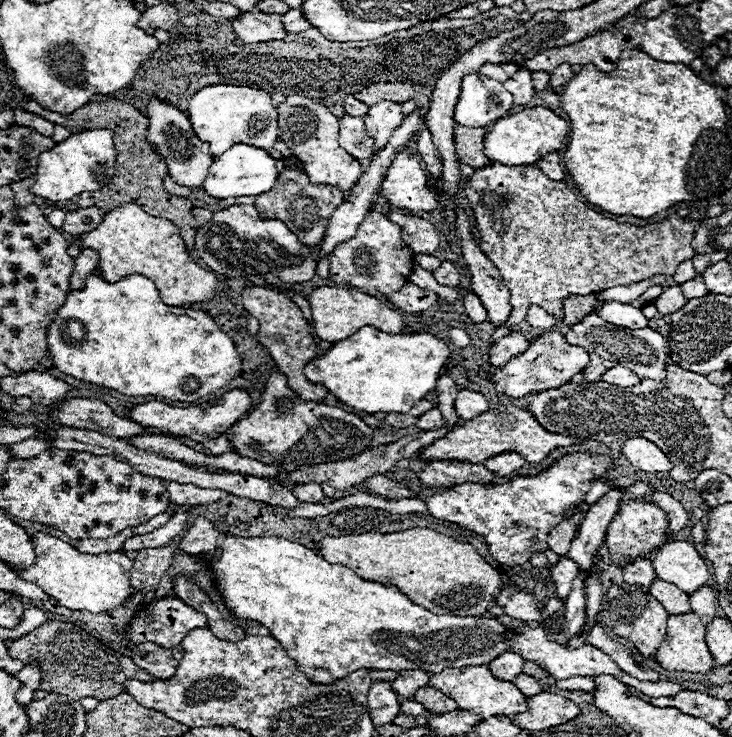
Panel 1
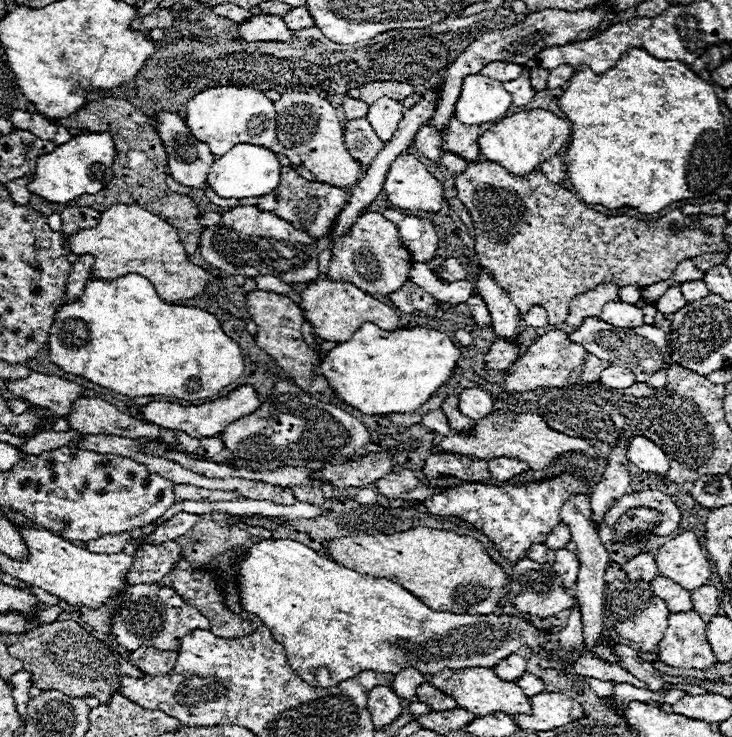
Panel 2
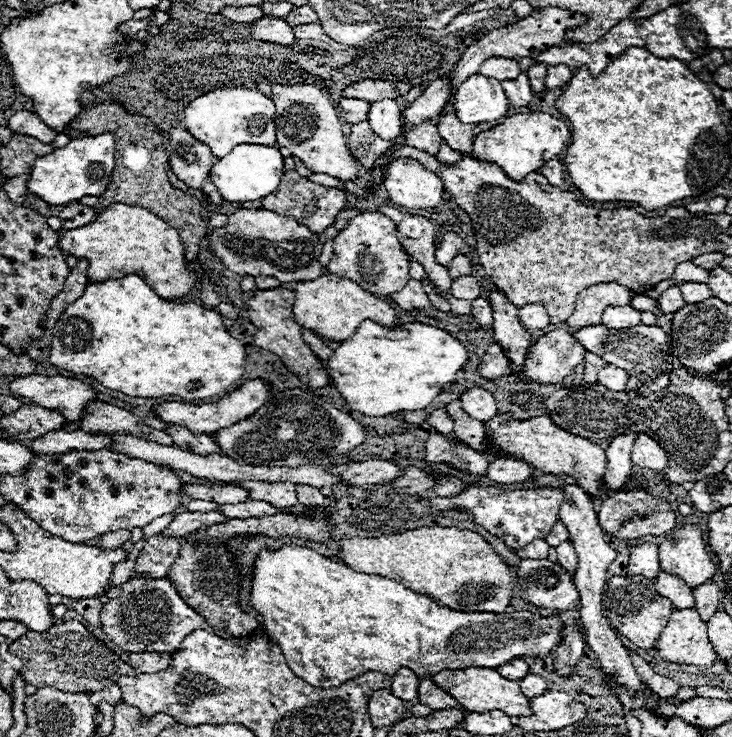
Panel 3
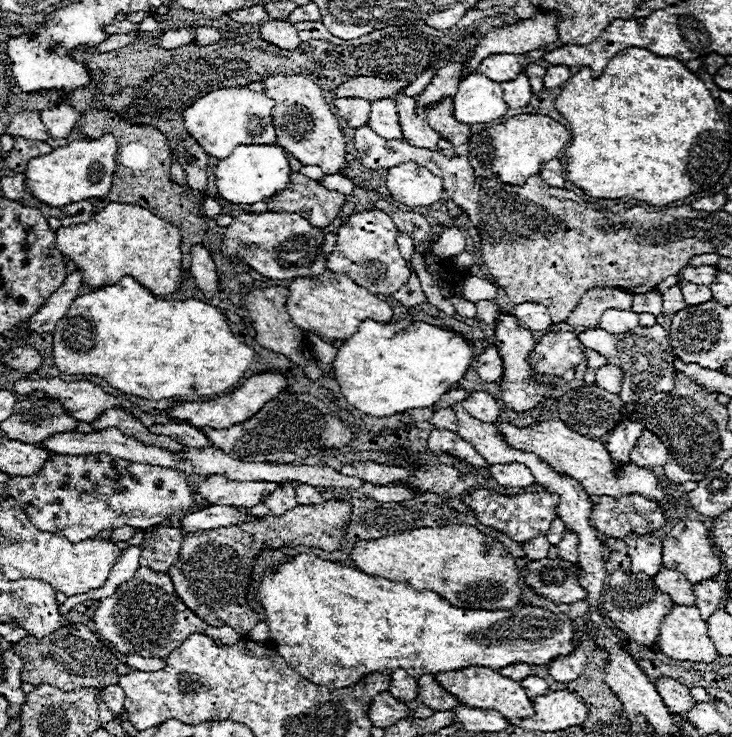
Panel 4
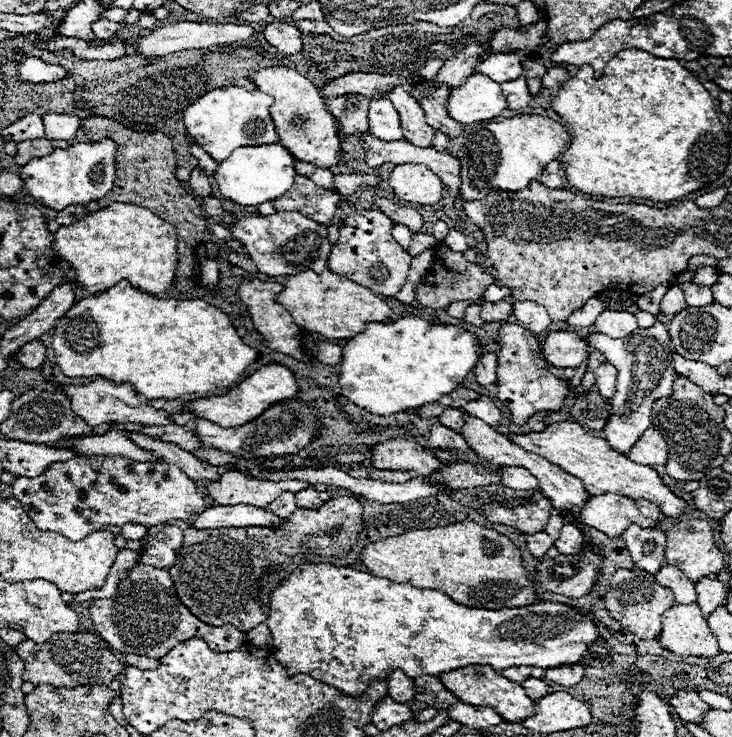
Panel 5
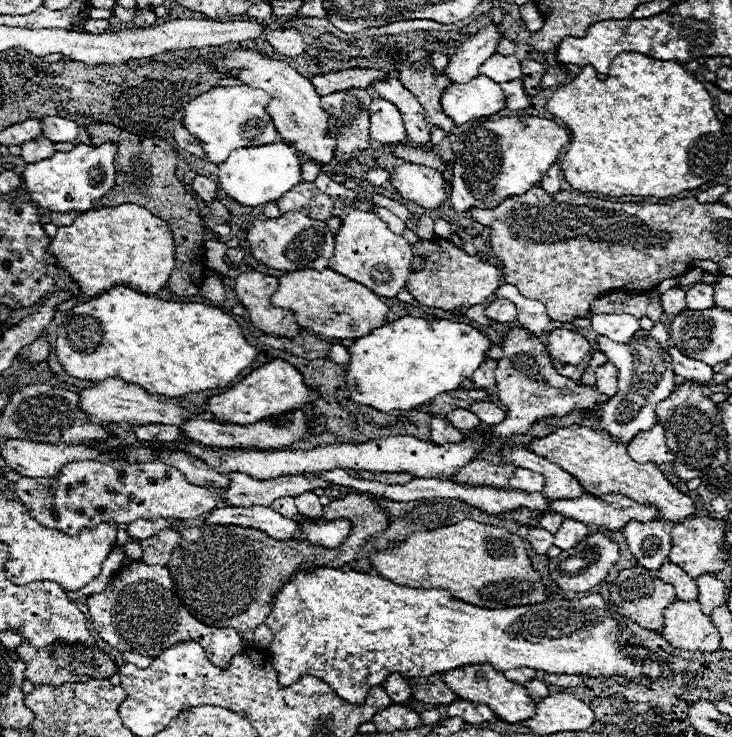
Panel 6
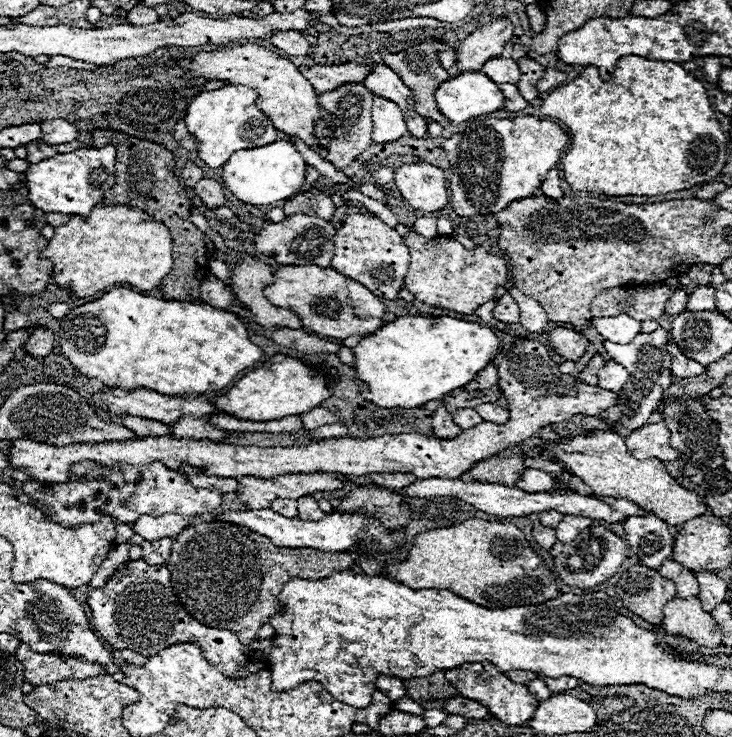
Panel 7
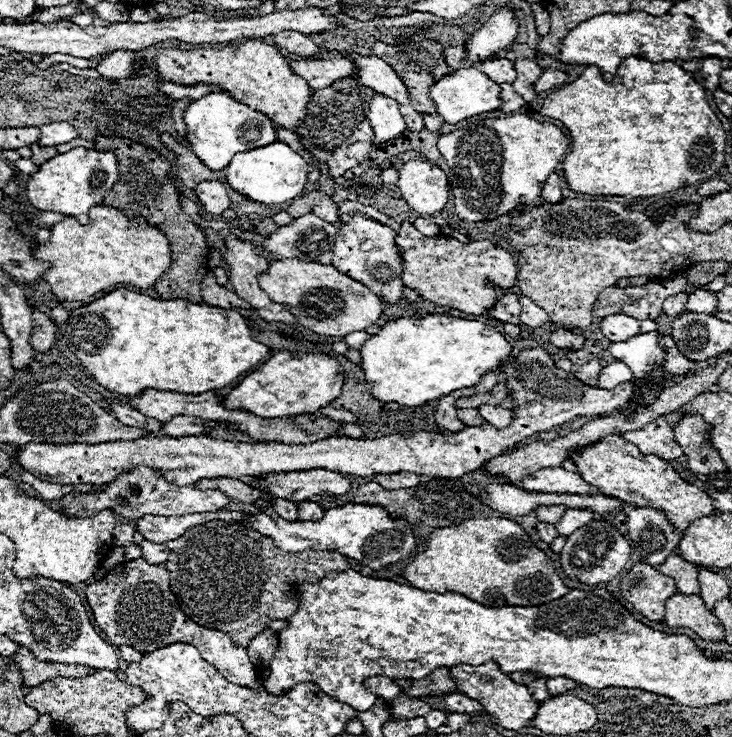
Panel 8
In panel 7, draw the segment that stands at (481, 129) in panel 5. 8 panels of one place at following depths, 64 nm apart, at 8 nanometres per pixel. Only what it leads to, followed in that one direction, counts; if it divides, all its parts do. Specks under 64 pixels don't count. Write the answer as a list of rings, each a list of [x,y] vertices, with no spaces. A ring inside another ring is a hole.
[[[534,116],[470,120],[466,128],[442,142],[450,162],[450,202],[458,216],[474,218],[504,210],[510,202],[534,196],[546,174],[560,162],[570,138],[548,120]]]

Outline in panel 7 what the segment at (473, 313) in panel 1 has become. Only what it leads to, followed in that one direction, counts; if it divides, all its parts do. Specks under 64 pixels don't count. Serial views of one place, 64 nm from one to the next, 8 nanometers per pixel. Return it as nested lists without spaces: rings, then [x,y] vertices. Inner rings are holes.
[[[504,294],[498,298],[496,302],[496,308],[492,312],[492,316],[504,324],[516,324],[518,322],[518,314],[520,314],[520,308],[516,304],[516,300],[510,296],[510,294]]]

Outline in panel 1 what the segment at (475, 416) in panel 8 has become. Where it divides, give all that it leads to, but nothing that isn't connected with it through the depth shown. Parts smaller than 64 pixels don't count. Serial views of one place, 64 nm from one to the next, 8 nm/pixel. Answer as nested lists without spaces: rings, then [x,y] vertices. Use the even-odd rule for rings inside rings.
[[[438,408],[428,410],[428,412],[422,414],[422,416],[418,418],[418,422],[416,422],[416,426],[418,426],[420,430],[438,430],[438,428],[444,428],[444,424],[446,424],[446,420],[442,418],[442,412],[440,412]]]

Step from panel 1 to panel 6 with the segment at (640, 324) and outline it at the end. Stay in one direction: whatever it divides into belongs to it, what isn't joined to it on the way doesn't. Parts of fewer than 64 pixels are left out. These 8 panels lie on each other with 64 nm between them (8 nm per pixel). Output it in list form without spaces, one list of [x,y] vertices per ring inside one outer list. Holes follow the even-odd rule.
[[[594,314],[590,324],[600,336],[626,344],[638,330],[638,318],[630,314]]]

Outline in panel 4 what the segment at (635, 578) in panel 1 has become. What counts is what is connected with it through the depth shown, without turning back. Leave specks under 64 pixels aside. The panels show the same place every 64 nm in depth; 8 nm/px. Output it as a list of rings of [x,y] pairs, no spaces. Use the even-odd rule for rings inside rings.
[[[630,532],[624,542],[628,544],[628,554],[632,560],[632,572],[646,572],[648,576],[656,576],[662,564],[662,540],[650,534],[634,534]]]

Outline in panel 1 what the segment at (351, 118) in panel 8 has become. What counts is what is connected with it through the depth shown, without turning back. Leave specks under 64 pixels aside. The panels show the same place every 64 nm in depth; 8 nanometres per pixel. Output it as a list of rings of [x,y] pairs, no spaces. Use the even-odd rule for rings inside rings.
[[[348,94],[348,96],[344,98],[344,112],[346,112],[348,116],[360,116],[360,118],[364,118],[366,112],[368,112],[368,106]]]

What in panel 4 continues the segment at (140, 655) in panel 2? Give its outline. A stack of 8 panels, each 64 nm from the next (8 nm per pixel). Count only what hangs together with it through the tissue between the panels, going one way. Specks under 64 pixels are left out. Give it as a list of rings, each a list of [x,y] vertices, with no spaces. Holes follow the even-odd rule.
[[[128,654],[124,662],[130,668],[142,670],[142,672],[156,672],[164,666],[164,658],[144,658],[144,656],[138,656],[138,654]]]

